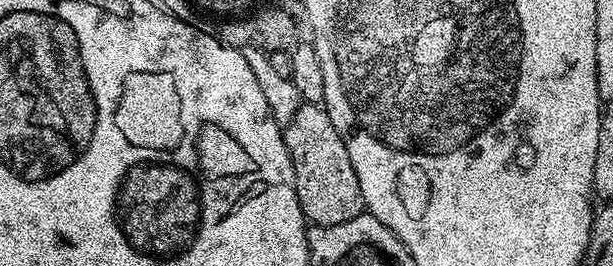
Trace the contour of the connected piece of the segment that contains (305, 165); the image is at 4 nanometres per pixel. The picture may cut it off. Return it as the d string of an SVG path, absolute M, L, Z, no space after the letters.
M344 139L332 141L286 141L292 143L288 155L292 159L292 171L296 175L296 195L300 199L302 214L310 225L335 225L348 223L348 219L356 219L356 215L364 212L366 204L360 191L360 179L356 179L356 171L352 168L352 159L348 159L348 147L344 147Z

